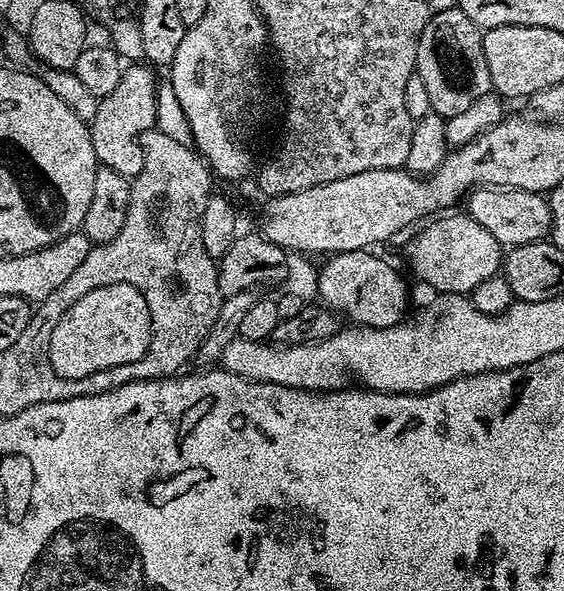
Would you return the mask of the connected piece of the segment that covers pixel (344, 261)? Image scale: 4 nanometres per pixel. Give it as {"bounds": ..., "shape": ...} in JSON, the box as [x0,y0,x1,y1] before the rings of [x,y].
{"bounds":[317,249,409,328],"shape":[[[368,249],[344,250],[341,254],[332,255],[326,261],[329,263],[317,274],[317,294],[321,297],[320,305],[324,309],[332,310],[342,319],[349,318],[345,320],[358,326],[377,328],[395,326],[406,317],[405,309],[409,306],[409,286],[405,283],[404,276],[387,259],[369,253]]]}

